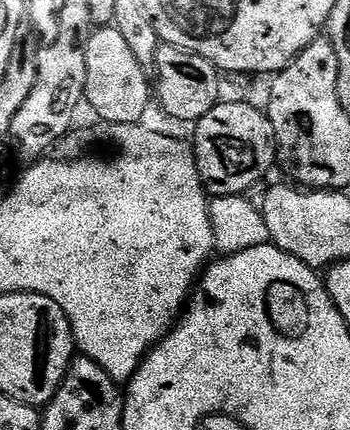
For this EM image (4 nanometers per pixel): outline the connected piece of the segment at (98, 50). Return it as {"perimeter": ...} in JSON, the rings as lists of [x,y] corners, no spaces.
{"perimeter":[[[99,26],[91,34],[86,46],[86,64],[88,77],[84,99],[87,104],[90,102],[91,109],[102,118],[101,122],[141,124],[150,103],[152,107],[152,83],[146,80],[147,68],[136,61],[128,41],[120,37],[114,26]]]}

